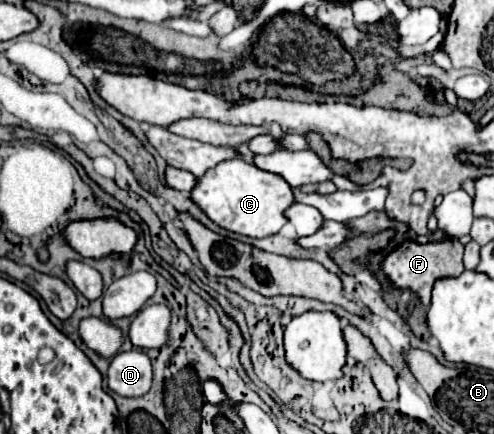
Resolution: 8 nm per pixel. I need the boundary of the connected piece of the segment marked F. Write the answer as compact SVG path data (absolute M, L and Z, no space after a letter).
M445 238L443 242L403 242L383 260L383 270L397 288L411 288L419 294L425 308L431 306L433 284L441 278L457 278L463 272L463 244L457 238Z

